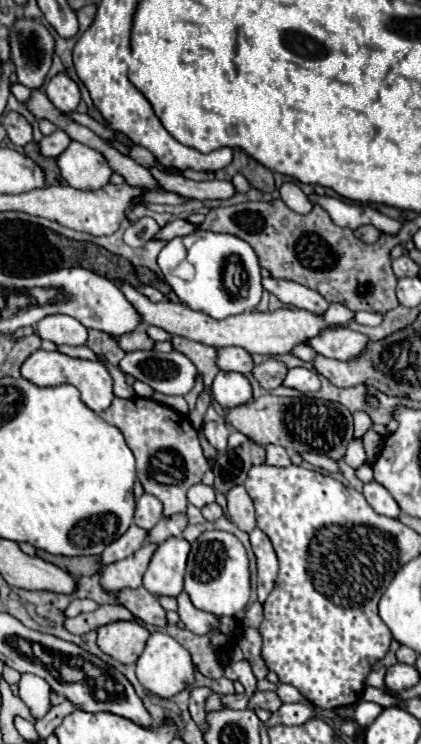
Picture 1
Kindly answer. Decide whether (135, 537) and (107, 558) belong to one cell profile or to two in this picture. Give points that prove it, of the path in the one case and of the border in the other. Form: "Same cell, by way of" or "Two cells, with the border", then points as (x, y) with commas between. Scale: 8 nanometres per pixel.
Same cell, by way of (122, 543), (108, 556)

